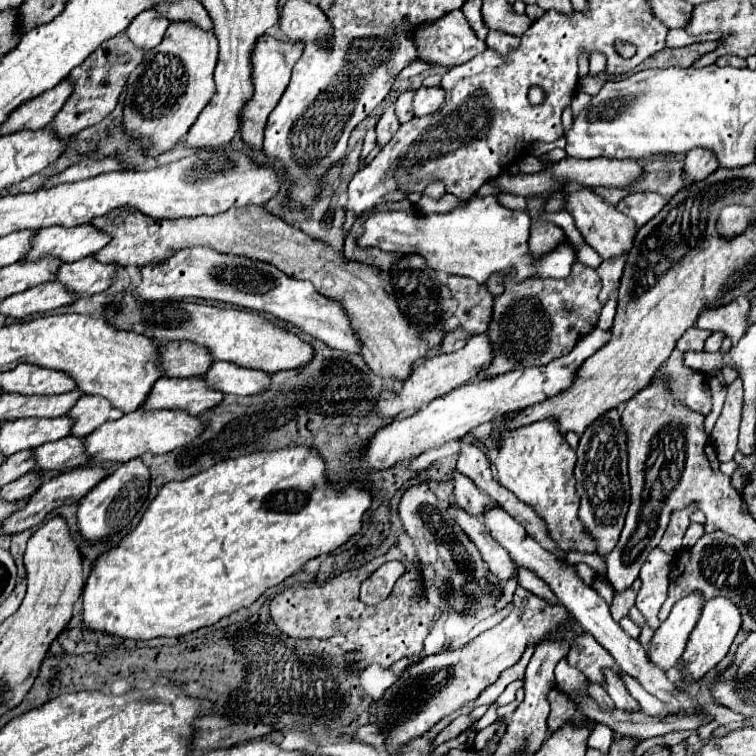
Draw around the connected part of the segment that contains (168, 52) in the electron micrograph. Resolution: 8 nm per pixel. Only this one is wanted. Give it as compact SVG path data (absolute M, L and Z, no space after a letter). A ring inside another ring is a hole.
M188 22L170 24L164 34L164 40L154 50L144 52L142 62L134 68L134 72L130 74L130 78L126 82L122 126L124 126L126 136L130 136L132 140L140 140L144 144L142 152L146 158L154 158L154 156L174 148L180 142L180 138L188 132L188 128L194 124L198 114L208 106L210 98L214 98L214 94L216 94L216 86L214 86L216 60L218 60L218 40L216 40L214 32L212 30L204 32Z

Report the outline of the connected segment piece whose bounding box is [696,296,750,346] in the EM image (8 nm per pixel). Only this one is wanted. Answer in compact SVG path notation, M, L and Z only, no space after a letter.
M738 296L726 306L704 310L696 322L696 328L706 328L712 332L724 332L732 344L736 346L742 334L748 330L748 314L750 314L750 300L746 296Z

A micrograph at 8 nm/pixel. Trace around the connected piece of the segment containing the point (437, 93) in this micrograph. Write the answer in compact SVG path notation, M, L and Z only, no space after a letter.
M440 86L434 88L418 88L414 92L414 100L412 100L412 108L414 108L414 116L426 116L438 110L438 106L444 100L444 90Z

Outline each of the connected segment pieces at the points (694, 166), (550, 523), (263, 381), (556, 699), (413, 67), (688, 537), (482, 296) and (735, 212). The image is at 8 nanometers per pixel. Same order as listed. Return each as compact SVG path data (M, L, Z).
M696 148L686 154L684 170L686 170L686 178L690 178L690 182L698 182L698 180L710 176L716 168L718 168L718 160L710 150Z
M532 422L530 426L520 426L520 430L510 430L510 434L502 438L502 446L498 446L494 458L498 482L544 518L550 536L564 552L570 548L594 552L594 542L588 538L582 522L578 520L574 464L576 452L570 448L566 438L558 434L558 426L554 426L554 422Z
M214 362L210 364L208 372L204 374L204 382L212 386L214 390L228 392L228 394L238 394L238 396L248 396L248 394L258 394L270 386L268 374L262 370L252 370L252 368L242 368L232 362Z
M553 688L549 694L551 711L548 717L548 729L551 732L559 729L566 721L569 722L573 718L576 709L574 702L567 697L566 694Z
M414 60L414 62L410 62L404 70L400 70L400 74L398 74L398 78L410 78L410 76L414 76L414 74L420 74L420 72L424 72L424 70L428 70L432 64L426 64L426 62L420 62L420 60Z
M691 523L683 537L682 547L691 548L704 533L705 530L702 524Z
M448 276L448 290L458 302L454 316L460 320L460 328L468 334L486 332L492 318L492 294L486 286L472 278Z
M728 206L718 216L718 232L722 236L736 236L746 230L746 226L754 222L754 214L744 206Z

